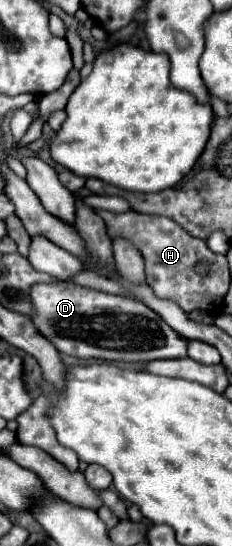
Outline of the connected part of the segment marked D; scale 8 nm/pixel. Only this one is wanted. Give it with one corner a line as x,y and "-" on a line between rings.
38,283
30,291
34,303
32,323
54,343
60,353
82,359
106,359
124,363
146,363
154,359
188,357
186,339
178,335
158,313
140,301
110,295
66,283

